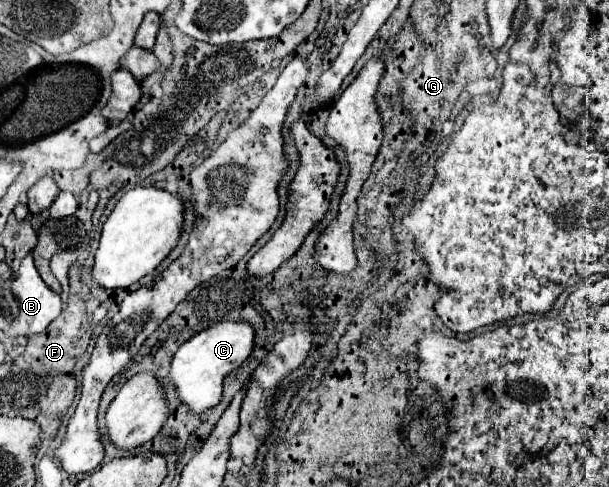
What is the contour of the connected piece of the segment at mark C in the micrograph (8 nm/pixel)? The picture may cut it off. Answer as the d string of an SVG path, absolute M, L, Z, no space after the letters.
M221 321L205 331L195 333L179 347L171 361L171 379L179 391L179 399L195 413L215 407L221 401L223 379L251 355L253 345L255 329L247 321Z

